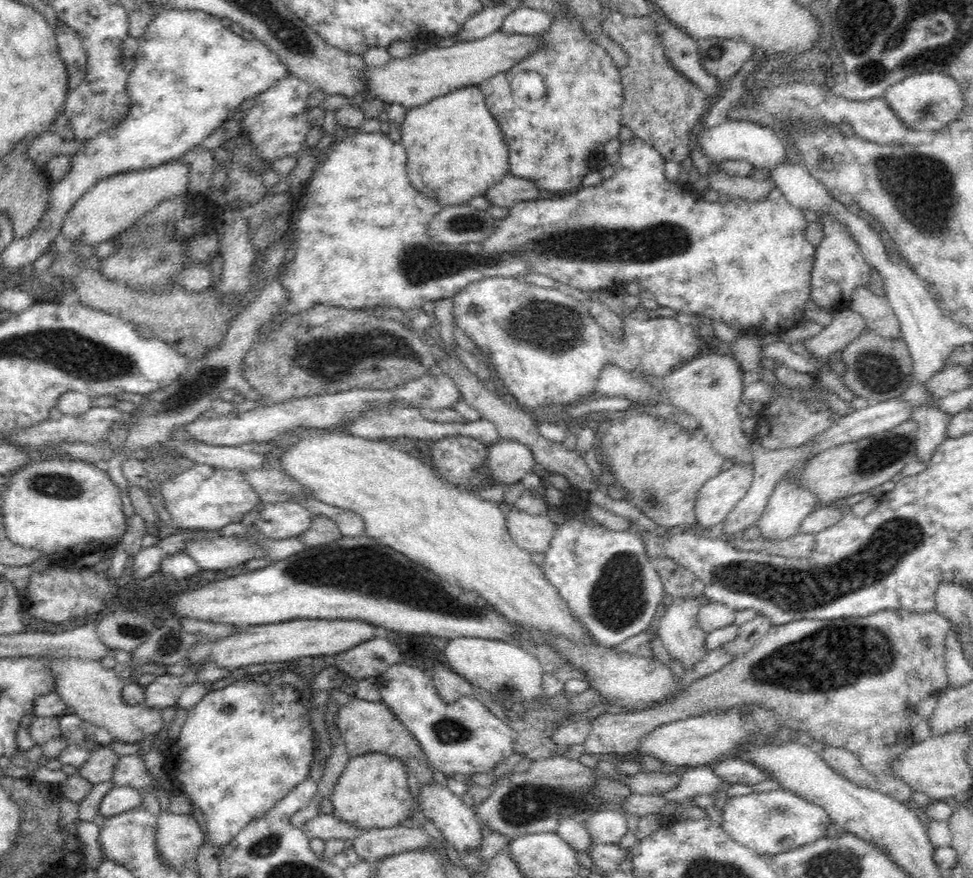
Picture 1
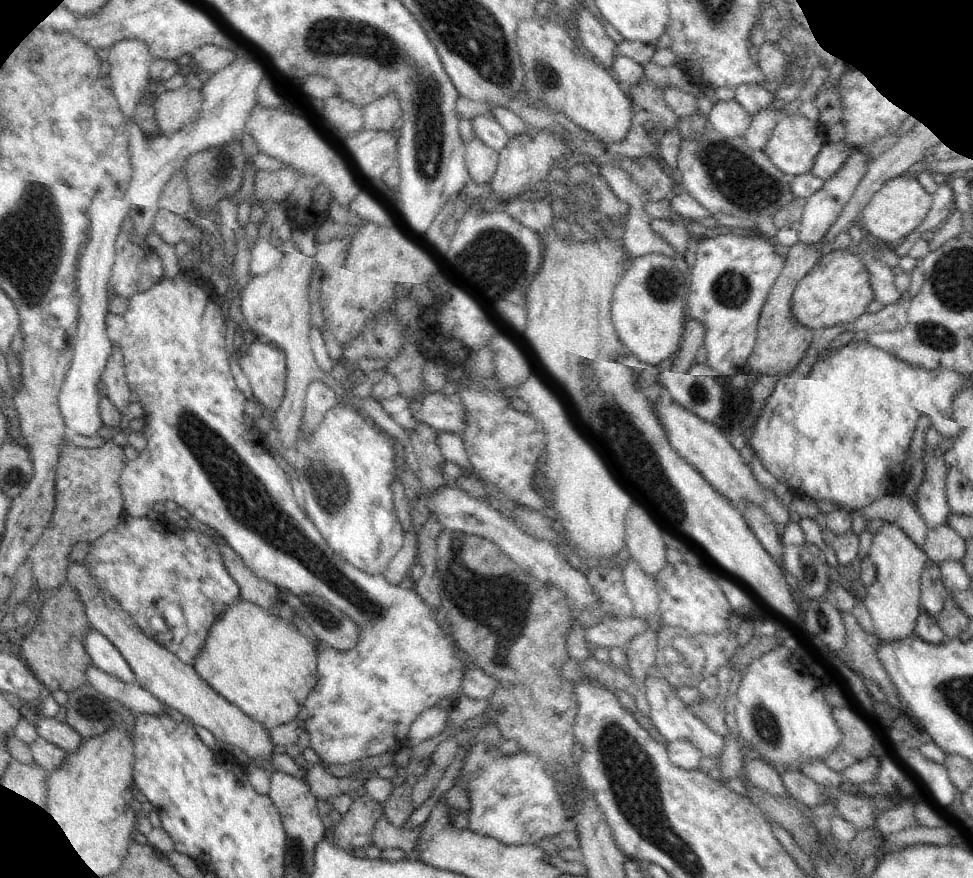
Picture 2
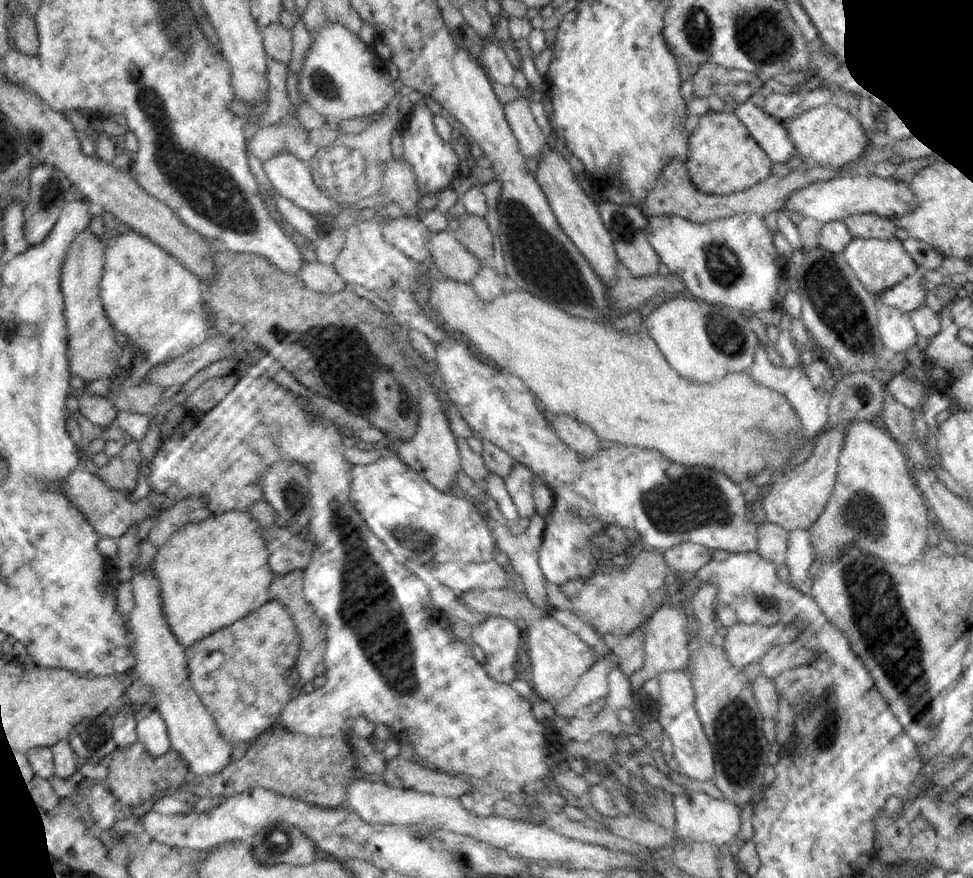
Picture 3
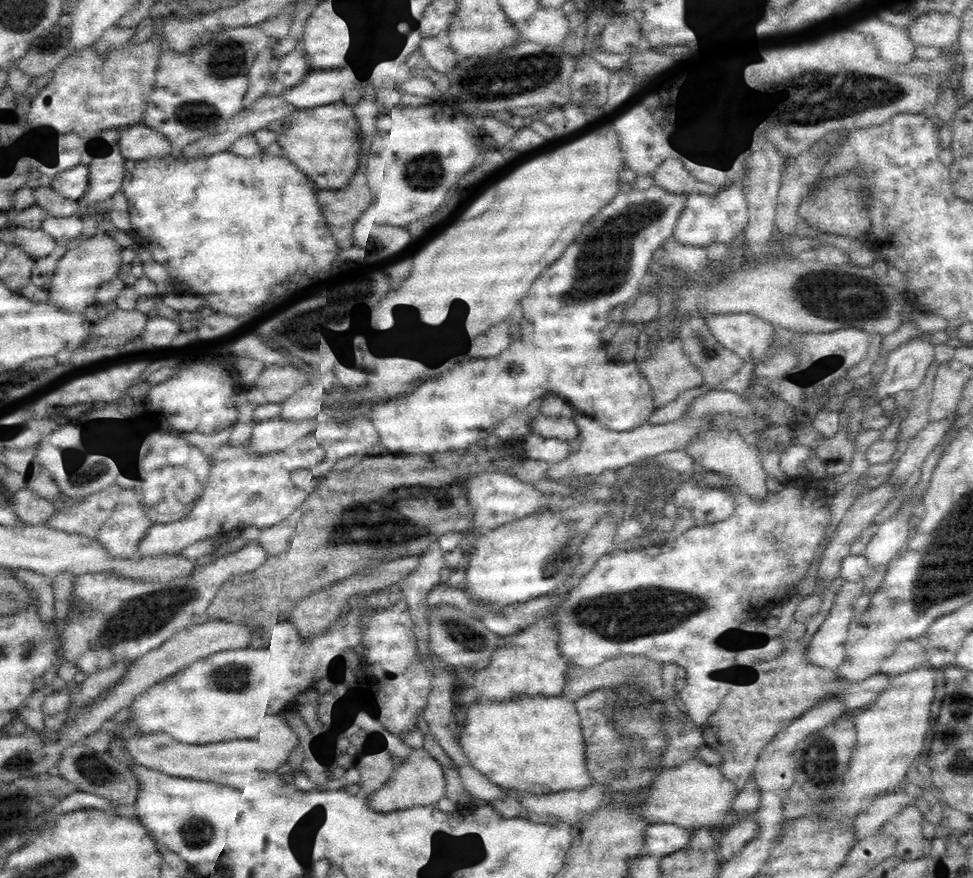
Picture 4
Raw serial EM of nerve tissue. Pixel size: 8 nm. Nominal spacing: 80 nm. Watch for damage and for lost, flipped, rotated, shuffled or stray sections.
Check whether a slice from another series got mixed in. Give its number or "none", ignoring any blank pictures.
none

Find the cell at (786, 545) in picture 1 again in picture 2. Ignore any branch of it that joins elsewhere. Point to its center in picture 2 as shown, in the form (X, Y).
(383, 112)

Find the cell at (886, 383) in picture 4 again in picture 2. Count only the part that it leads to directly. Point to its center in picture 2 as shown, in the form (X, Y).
(228, 105)

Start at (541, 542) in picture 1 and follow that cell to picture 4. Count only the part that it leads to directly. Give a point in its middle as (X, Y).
(488, 345)

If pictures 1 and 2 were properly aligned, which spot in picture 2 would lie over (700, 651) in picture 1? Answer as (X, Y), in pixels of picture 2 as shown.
(515, 154)

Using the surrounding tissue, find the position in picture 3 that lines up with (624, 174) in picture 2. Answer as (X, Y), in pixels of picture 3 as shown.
(811, 405)

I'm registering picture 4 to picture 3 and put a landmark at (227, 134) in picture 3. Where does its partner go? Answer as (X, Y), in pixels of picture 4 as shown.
(90, 587)

